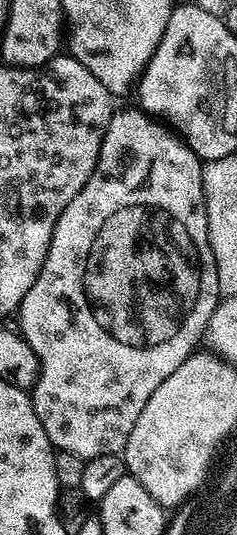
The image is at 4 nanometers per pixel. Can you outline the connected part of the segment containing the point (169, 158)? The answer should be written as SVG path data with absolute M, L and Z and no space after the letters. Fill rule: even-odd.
M131 106L123 112L122 109L115 111L112 122L108 122L98 161L88 182L84 182L80 194L76 194L76 198L64 206L64 214L60 214L56 230L52 230L52 242L48 246L44 266L36 282L32 282L28 294L24 294L22 305L16 313L17 331L38 359L38 381L32 389L34 413L36 418L40 418L44 434L48 434L50 443L57 451L76 454L85 461L100 454L121 453L128 442L128 434L132 434L132 426L136 426L136 418L140 418L140 410L144 410L144 402L152 398L152 390L156 390L156 386L160 386L160 382L164 382L164 378L168 378L168 374L172 374L172 370L176 370L176 366L183 364L199 347L198 339L203 339L220 299L202 185L203 167L203 161L199 160L197 154L187 144L183 144L165 123ZM134 284L142 284L142 296L134 289Z

